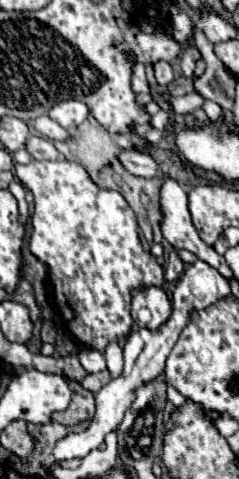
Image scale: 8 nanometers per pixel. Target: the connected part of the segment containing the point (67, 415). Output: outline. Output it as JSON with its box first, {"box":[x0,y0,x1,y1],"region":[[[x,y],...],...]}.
{"box":[52,381,94,425],"region":[[[68,381],[68,385],[72,391],[72,401],[66,411],[52,413],[52,417],[58,421],[64,421],[64,423],[68,421],[66,425],[76,425],[76,423],[84,421],[84,417],[80,417],[80,415],[94,415],[94,395],[90,391],[86,391],[78,381]]]}

